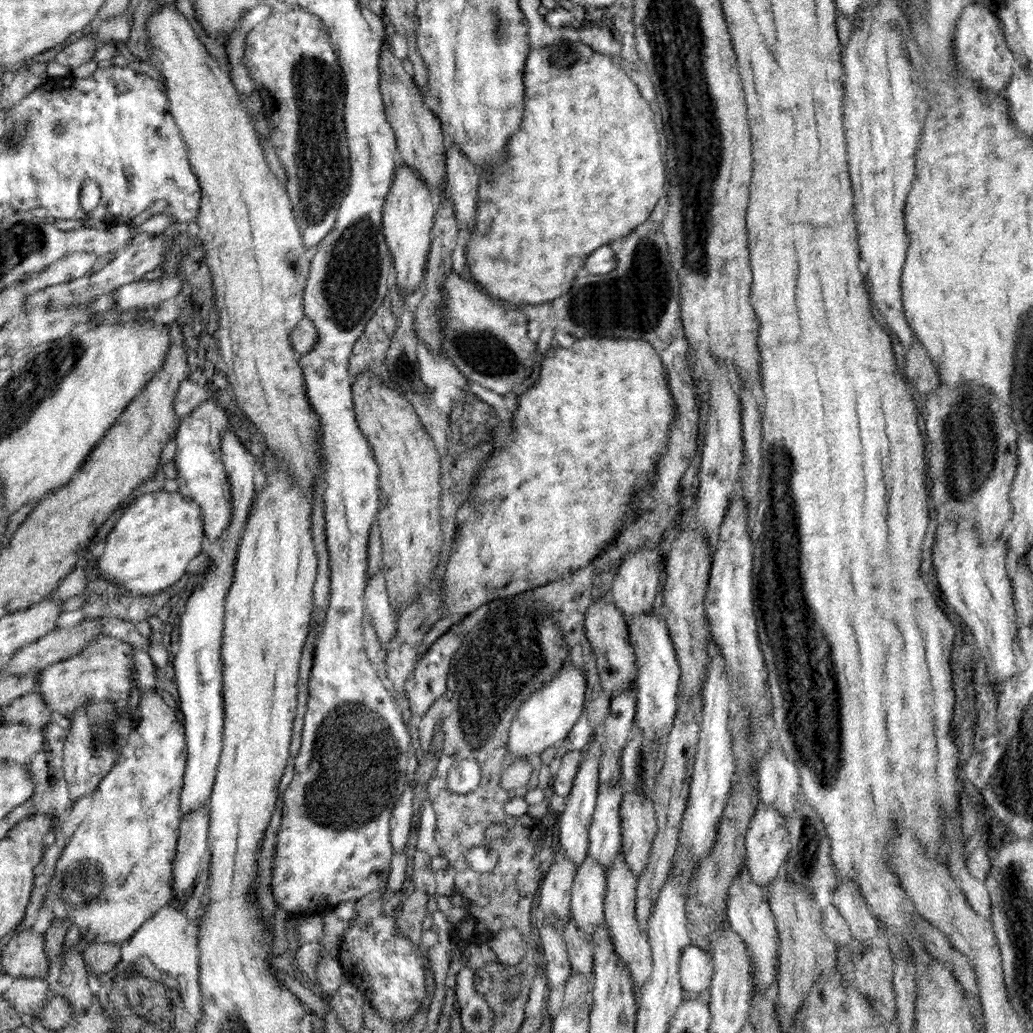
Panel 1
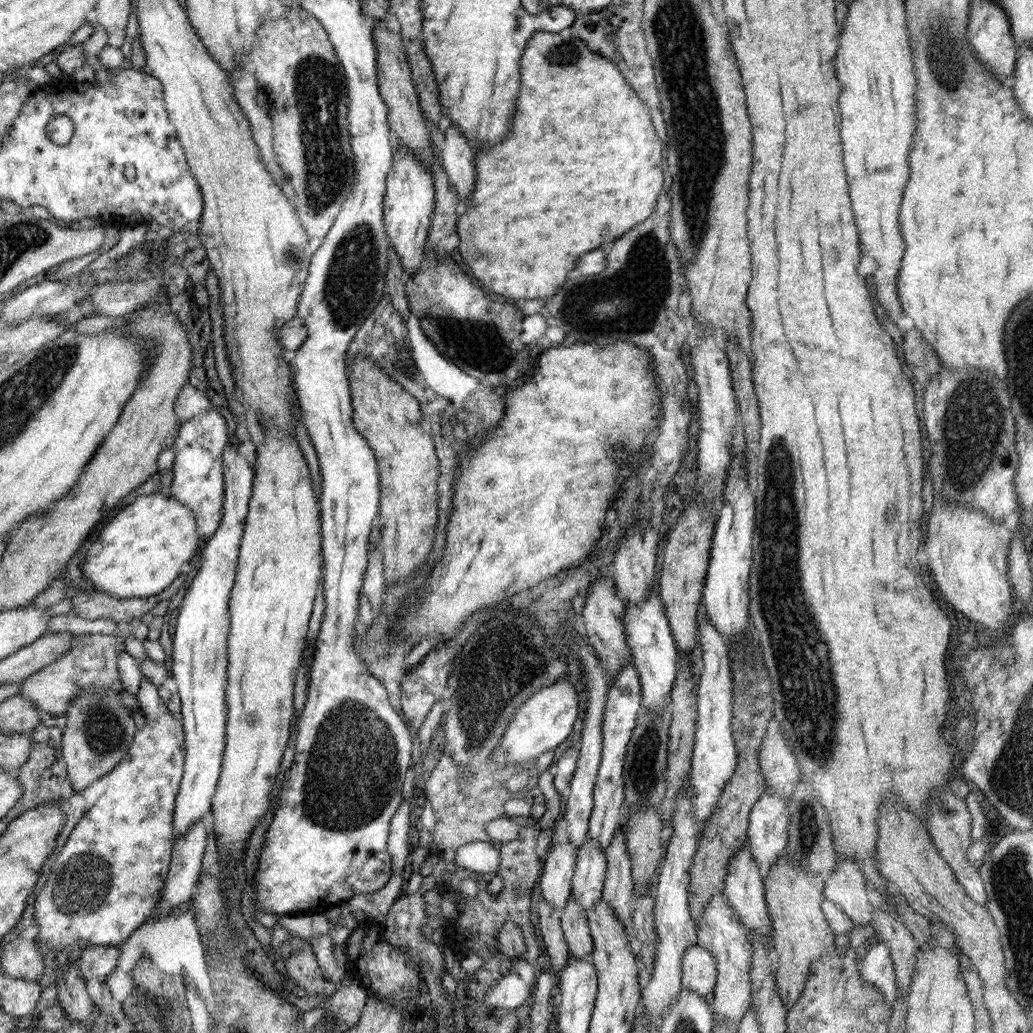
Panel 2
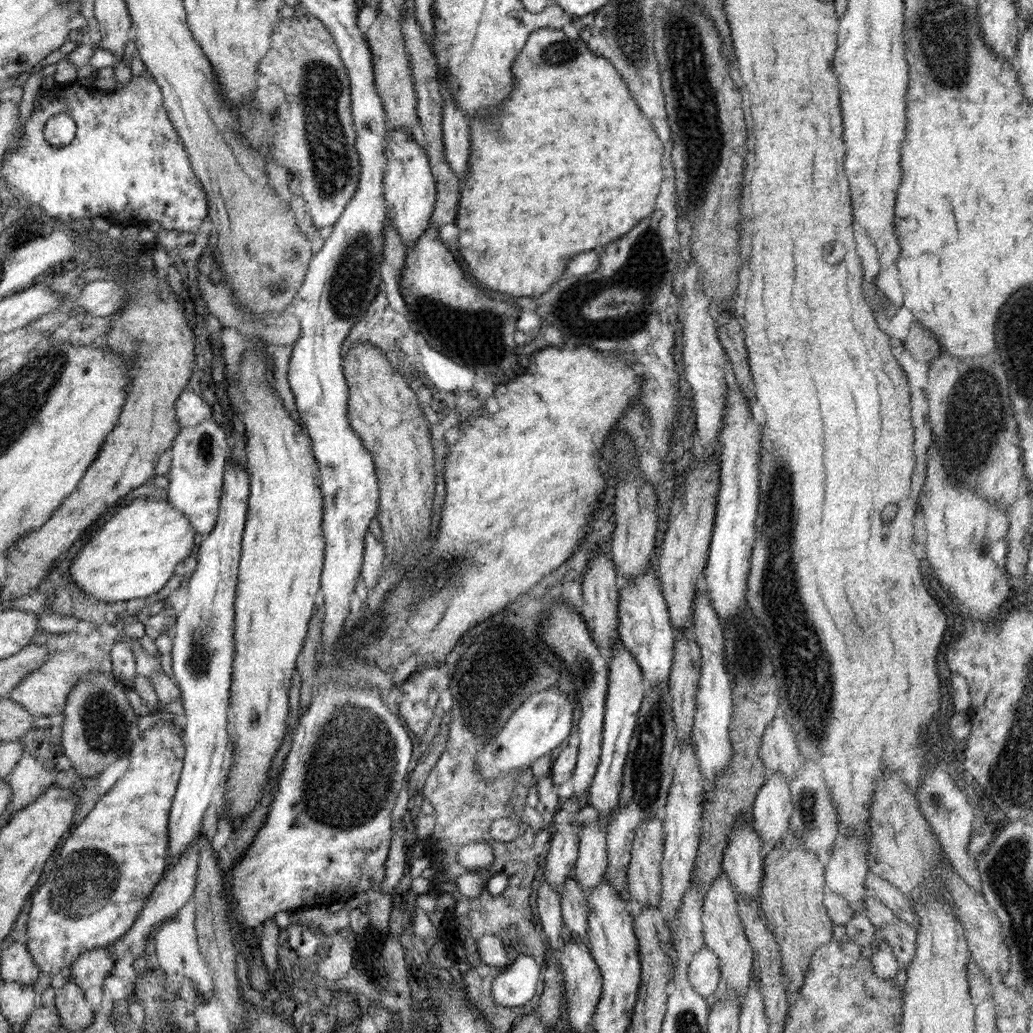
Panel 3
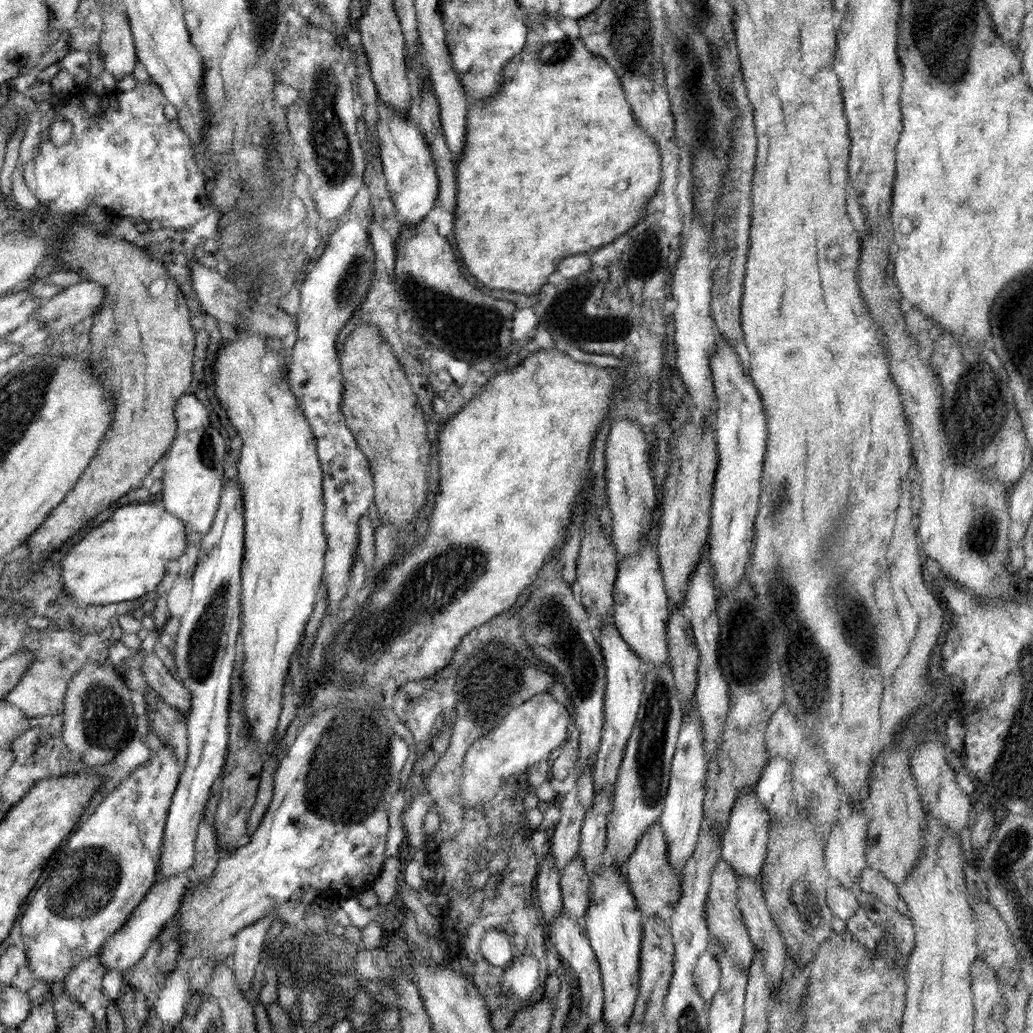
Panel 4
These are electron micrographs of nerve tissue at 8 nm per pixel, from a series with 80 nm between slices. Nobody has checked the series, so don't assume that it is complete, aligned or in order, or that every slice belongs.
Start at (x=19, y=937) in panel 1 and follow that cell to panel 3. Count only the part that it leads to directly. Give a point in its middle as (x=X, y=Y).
(x=17, y=964)

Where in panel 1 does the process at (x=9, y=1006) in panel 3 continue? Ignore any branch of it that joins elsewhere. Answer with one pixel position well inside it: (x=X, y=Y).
(x=27, y=995)

